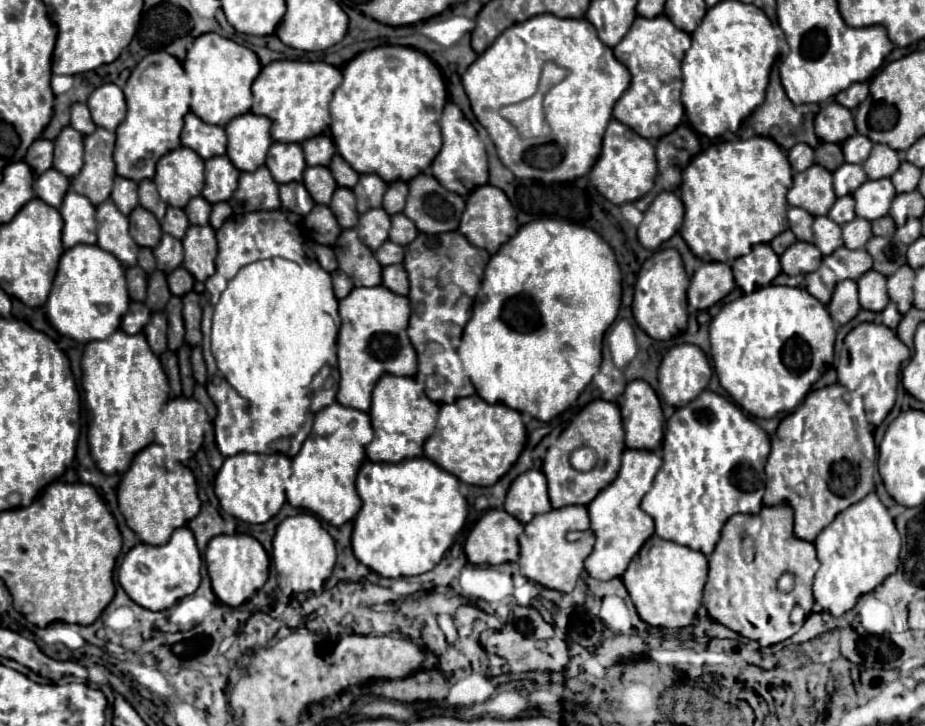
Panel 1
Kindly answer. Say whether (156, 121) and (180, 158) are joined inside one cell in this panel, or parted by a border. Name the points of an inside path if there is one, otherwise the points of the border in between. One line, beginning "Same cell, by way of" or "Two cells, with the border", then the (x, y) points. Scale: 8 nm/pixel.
Two cells, with the border (153, 180), (155, 167), (159, 159), (163, 155), (169, 154), (172, 150), (176, 150), (181, 145)

